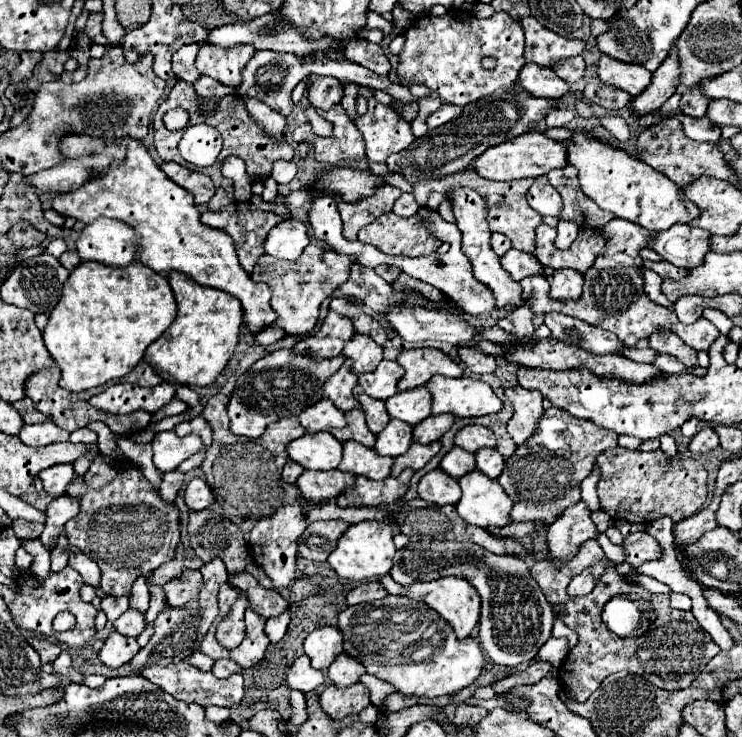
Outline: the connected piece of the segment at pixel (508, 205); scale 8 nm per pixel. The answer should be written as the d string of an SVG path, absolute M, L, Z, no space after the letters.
M465 169L465 171L453 173L449 177L419 181L415 185L413 195L415 195L415 199L417 199L419 205L425 205L431 191L447 193L447 191L457 189L457 187L471 187L471 189L479 191L481 197L487 201L487 207L489 207L487 223L489 223L491 231L493 233L503 233L505 237L511 239L511 243L513 243L515 249L521 249L521 251L533 255L533 235L535 235L535 229L541 225L541 215L537 211L533 211L529 207L527 199L525 199L525 195L527 195L527 191L529 191L531 185L533 185L533 179L519 179L519 181L513 181L513 183L499 183L499 181L489 181L489 179L479 177L473 169Z

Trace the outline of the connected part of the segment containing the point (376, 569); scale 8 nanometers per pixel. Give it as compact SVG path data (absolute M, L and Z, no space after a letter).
M363 521L357 525L351 525L345 535L339 539L335 551L329 555L329 565L335 569L335 573L347 581L359 583L359 581L373 581L381 575L387 575L393 567L393 527L389 523L379 521Z

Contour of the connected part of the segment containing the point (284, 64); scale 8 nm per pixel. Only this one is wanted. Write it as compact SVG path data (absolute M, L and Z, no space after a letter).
M257 51L253 55L253 59L247 63L247 67L241 71L241 75L243 75L243 81L237 87L237 93L241 97L255 97L285 117L293 111L291 91L295 89L297 83L301 83L309 75L329 75L329 77L337 77L341 81L351 81L351 83L357 83L357 85L369 87L369 89L379 89L379 91L389 93L393 99L399 99L401 103L411 103L411 99L413 99L413 95L407 87L391 83L387 77L367 71L365 67L357 67L357 63L349 63L347 59L305 59L305 57L293 55L293 53Z

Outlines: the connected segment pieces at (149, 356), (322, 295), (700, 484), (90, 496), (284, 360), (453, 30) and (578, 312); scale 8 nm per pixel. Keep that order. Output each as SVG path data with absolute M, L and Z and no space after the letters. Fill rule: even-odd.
M179 271L169 273L169 283L177 303L177 319L155 343L147 347L145 361L177 385L211 385L225 369L239 341L239 329L243 323L241 305L237 299L225 295L225 291L203 287Z
M311 243L297 261L283 261L271 255L261 255L251 277L269 285L273 297L271 307L277 313L277 323L273 327L285 329L289 335L311 333L319 319L321 303L349 279L351 265L357 261L355 255L341 255L333 249L325 249L317 243Z
M625 447L607 449L597 455L595 465L601 471L597 481L597 495L601 511L615 521L651 523L661 515L669 515L675 523L697 513L707 499L707 471L703 465L687 455L677 455L673 463L657 451L629 451Z
M129 465L129 469L121 469L113 481L99 489L85 489L81 495L81 511L65 525L65 535L69 545L83 551L89 559L93 559L101 567L101 587L111 595L129 595L135 579L149 579L151 573L163 563L175 557L175 549L179 545L179 509L163 501L157 487L153 487L137 465Z
M279 349L259 359L247 373L237 379L235 391L229 401L231 431L235 435L245 435L257 439L263 435L265 427L281 417L299 415L309 405L323 399L323 383L343 365L345 355L335 359L311 359L295 349Z
M447 11L443 17L423 15L407 29L405 39L407 41L403 45L403 51L399 53L399 67L397 67L399 79L409 79L411 83L423 83L433 93L437 93L445 103L459 107L465 107L475 99L489 95L489 91L509 87L509 83L517 81L517 75L525 65L523 29L519 23L513 23L513 19L509 19L509 15L505 13L495 13L489 19L479 19L465 11ZM483 57L493 57L495 69L485 69L481 65Z
M613 219L613 223L607 223L603 229L605 235L605 249L589 271L585 273L585 285L583 285L583 295L577 301L557 301L551 299L549 295L549 283L545 277L533 277L533 279L523 279L521 281L521 303L531 305L531 311L537 313L549 313L549 311L559 311L571 317L577 317L585 323L593 323L595 327L601 327L605 331L615 333L623 343L633 347L639 339L649 337L657 327L669 327L673 333L677 333L689 347L695 351L709 351L713 341L719 337L719 331L713 323L707 319L697 319L693 325L685 325L677 319L677 315L661 305L655 305L649 301L649 297L643 291L643 279L639 275L637 267L643 267L643 259L639 257L639 251L649 247L649 239L655 237L653 231L645 231L643 227L637 227L637 223L629 223L627 219Z

